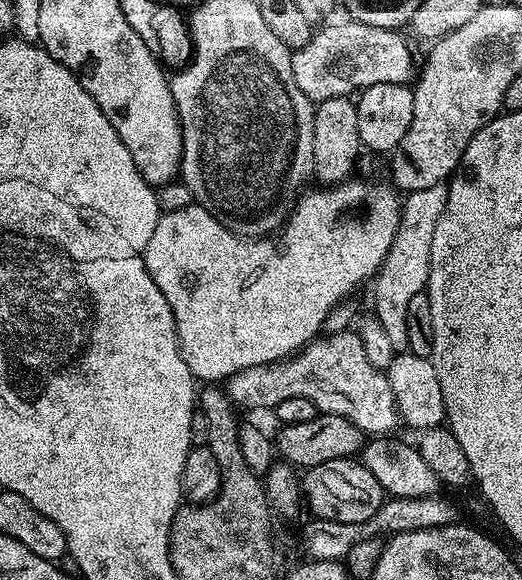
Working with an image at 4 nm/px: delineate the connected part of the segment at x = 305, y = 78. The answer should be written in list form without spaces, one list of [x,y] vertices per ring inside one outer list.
[[[342,20],[336,25],[319,27],[324,29],[316,28],[309,43],[291,54],[293,79],[297,79],[297,87],[301,87],[312,103],[334,97],[350,98],[377,83],[405,85],[416,76],[417,68],[411,62],[411,45],[402,37],[404,34],[400,30]]]

